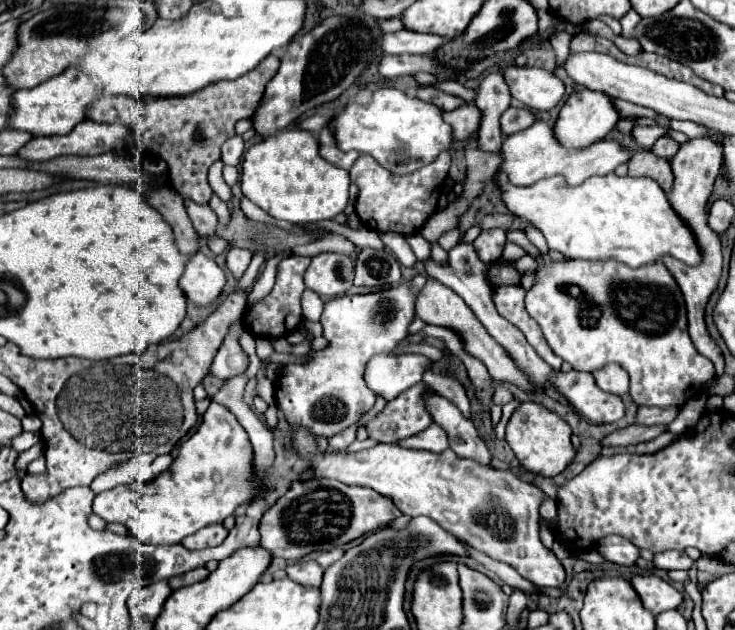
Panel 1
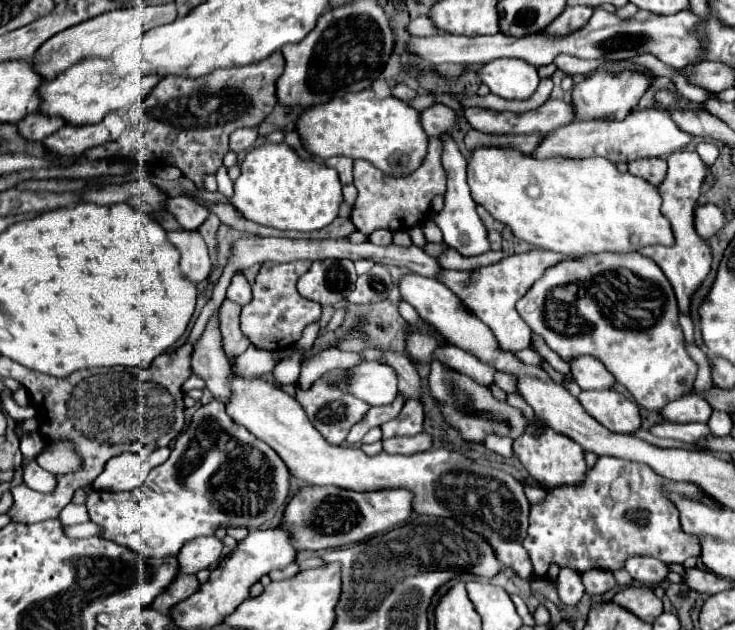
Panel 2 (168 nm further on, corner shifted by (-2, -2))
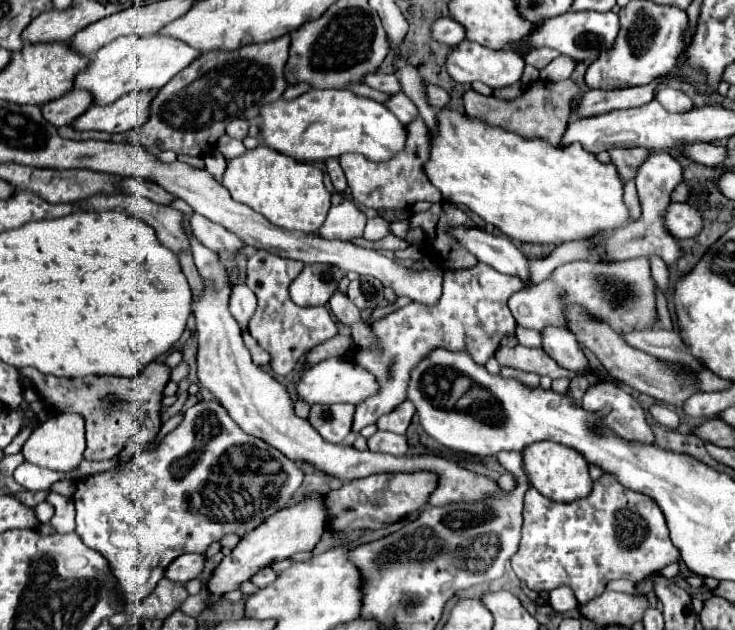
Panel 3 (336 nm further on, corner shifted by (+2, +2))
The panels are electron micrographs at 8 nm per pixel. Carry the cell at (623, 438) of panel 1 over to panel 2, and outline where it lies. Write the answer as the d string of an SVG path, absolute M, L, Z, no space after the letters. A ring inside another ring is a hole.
M661 423L661 425L653 425L651 433L657 435L657 437L669 437L669 439L691 443L691 445L697 445L697 441L701 437L711 435L711 431L709 431L709 427L705 423L687 423L687 425Z

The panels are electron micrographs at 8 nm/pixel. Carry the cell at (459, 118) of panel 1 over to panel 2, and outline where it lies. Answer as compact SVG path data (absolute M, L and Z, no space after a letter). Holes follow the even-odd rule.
M441 103L431 105L429 109L421 111L421 115L419 115L423 131L429 137L441 137L443 133L449 133L455 125L455 119L457 119L457 113Z

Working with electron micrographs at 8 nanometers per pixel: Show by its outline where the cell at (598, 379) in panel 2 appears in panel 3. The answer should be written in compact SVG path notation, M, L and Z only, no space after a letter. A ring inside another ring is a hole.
M547 329L543 335L543 349L545 353L555 359L563 369L583 375L589 369L589 361L575 339L575 335L567 329Z

